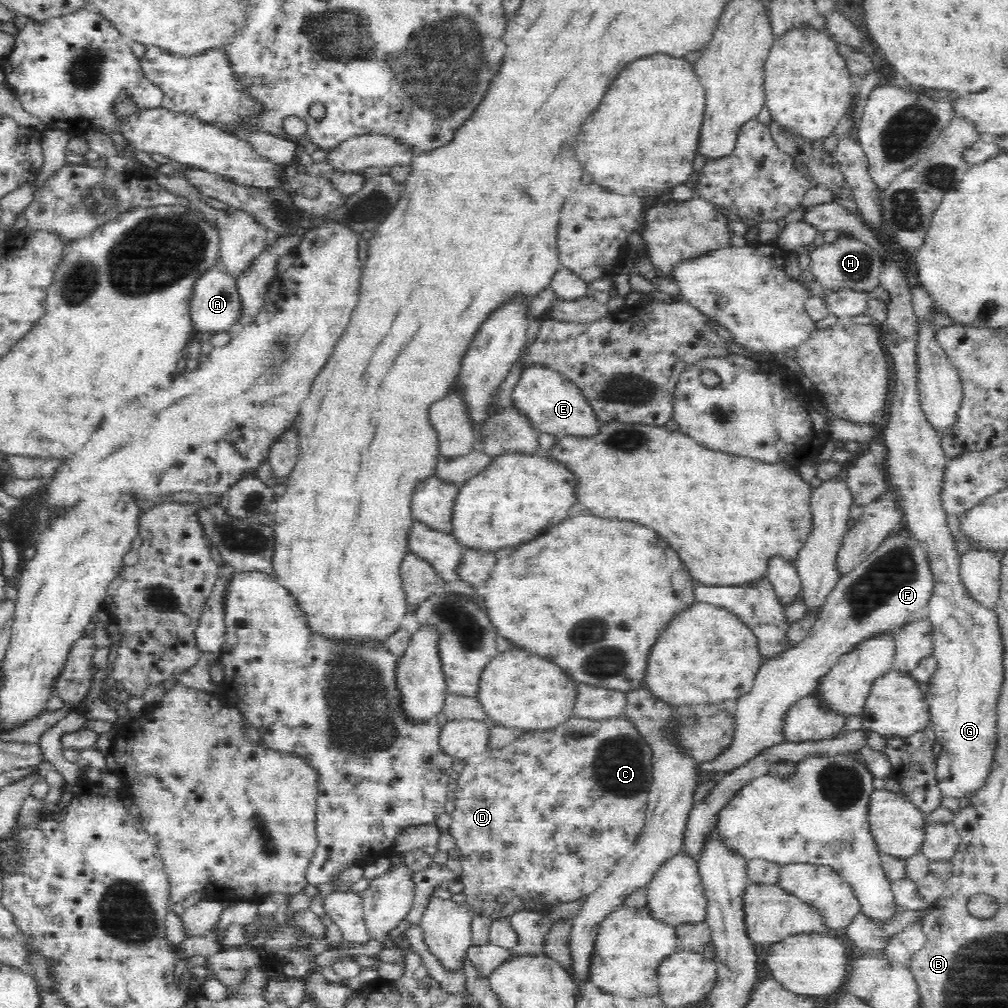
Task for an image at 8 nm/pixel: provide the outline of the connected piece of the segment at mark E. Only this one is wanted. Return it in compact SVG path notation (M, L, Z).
M543 366L528 367L514 386L511 398L514 405L532 421L536 430L556 436L592 437L600 434L600 420L579 386Z

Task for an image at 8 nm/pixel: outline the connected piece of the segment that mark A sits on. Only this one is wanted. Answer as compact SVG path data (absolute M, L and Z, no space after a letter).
M216 267L205 273L194 289L194 297L190 306L191 319L196 330L200 332L208 332L208 334L220 334L220 332L228 332L232 326L240 321L243 315L243 305L237 291L236 277L230 273Z

